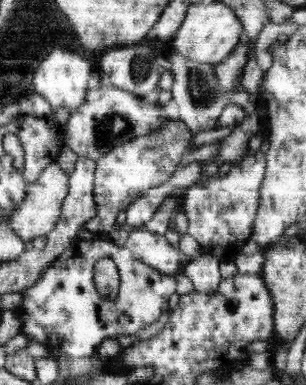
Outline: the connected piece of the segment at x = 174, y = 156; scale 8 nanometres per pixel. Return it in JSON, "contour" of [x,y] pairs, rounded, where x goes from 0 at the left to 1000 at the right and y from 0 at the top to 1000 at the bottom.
{"contour":[[[546,304],[516,335],[379,377],[330,413],[314,416],[304,512],[310,556],[258,595],[294,603],[359,603],[382,592],[382,551],[408,548],[412,538],[461,512],[480,491],[526,486],[546,465],[556,465],[572,434],[592,418],[592,403],[627,364],[631,351],[621,351],[601,314],[559,312]]]}

